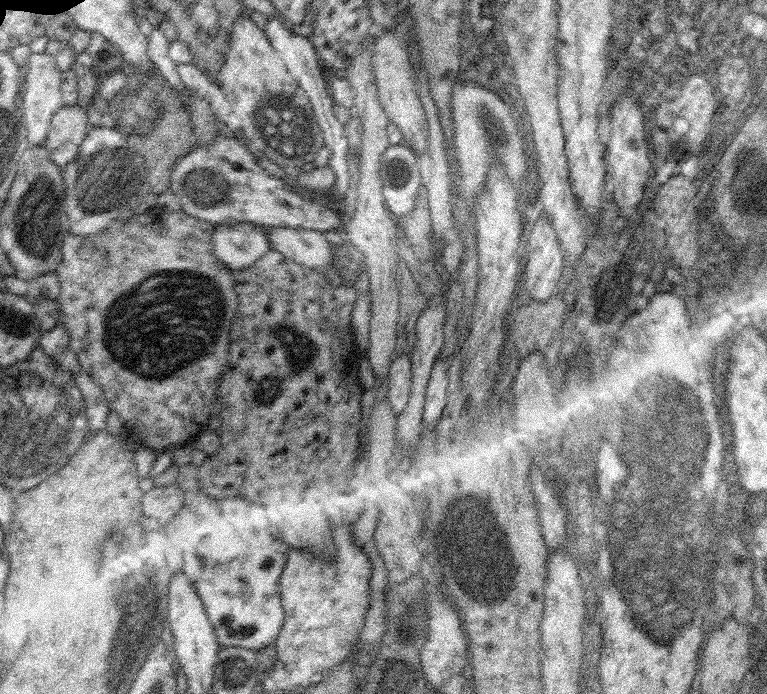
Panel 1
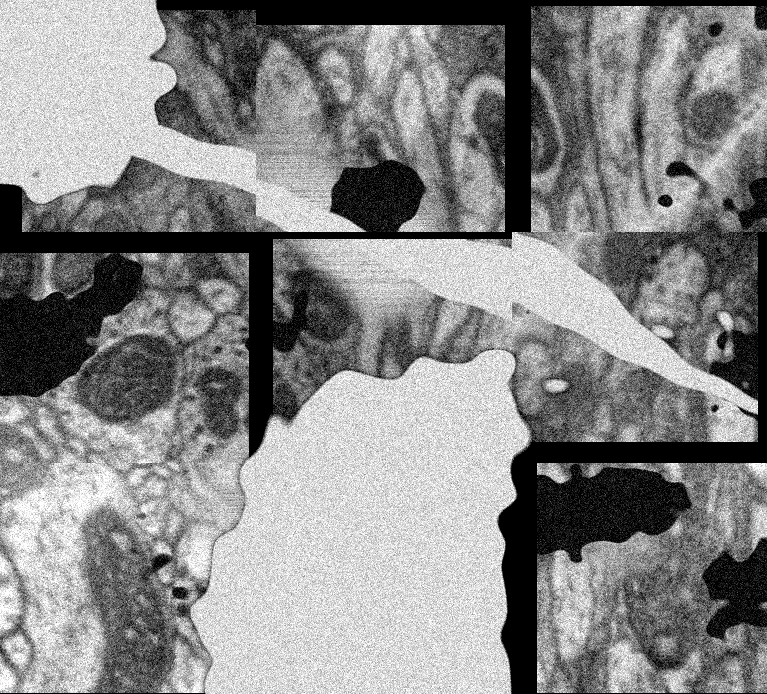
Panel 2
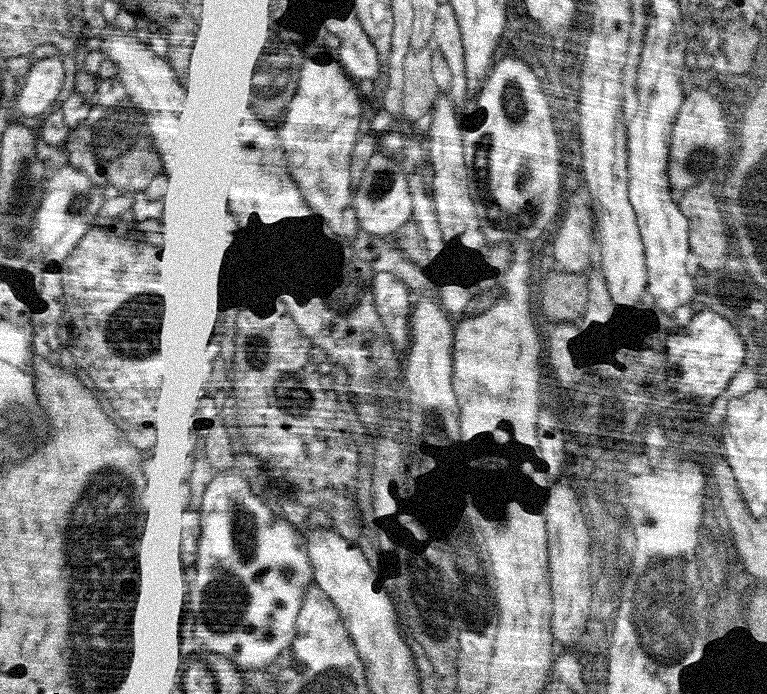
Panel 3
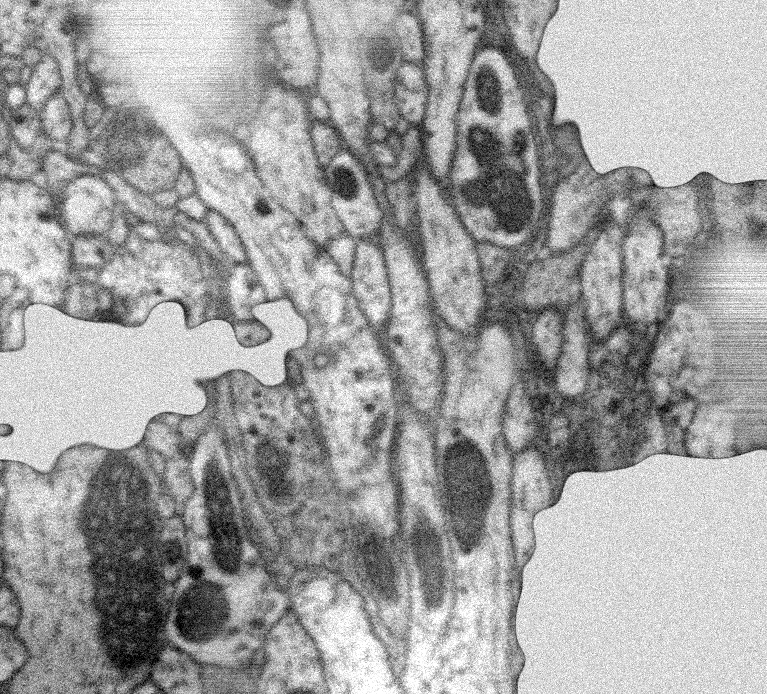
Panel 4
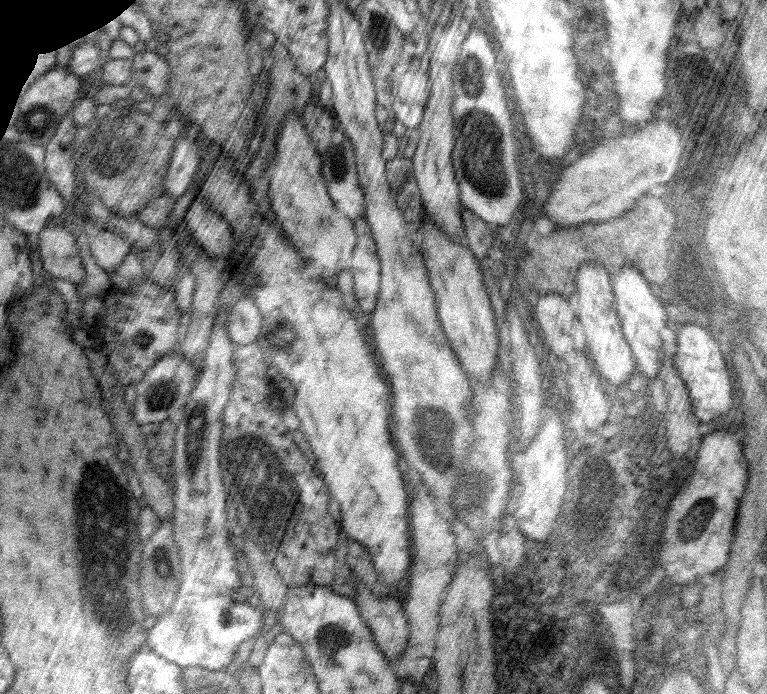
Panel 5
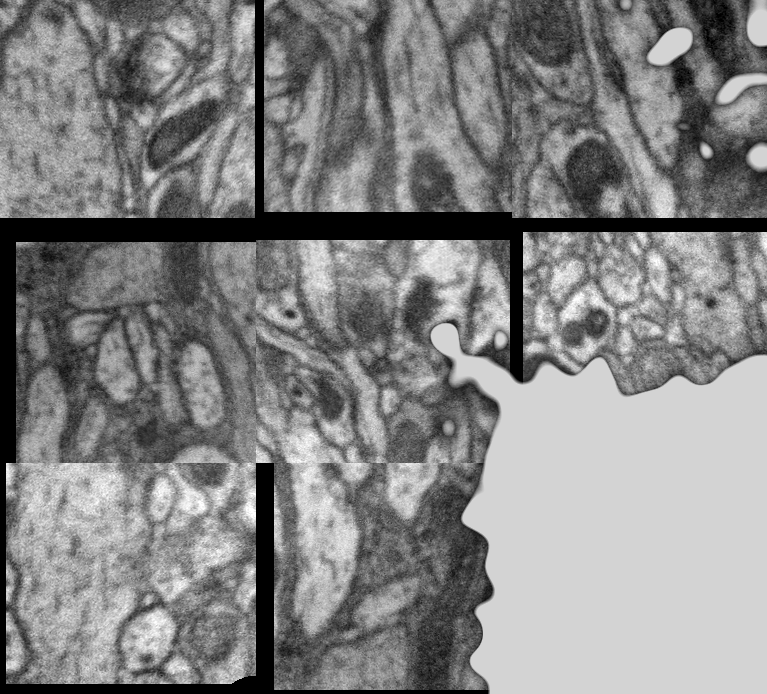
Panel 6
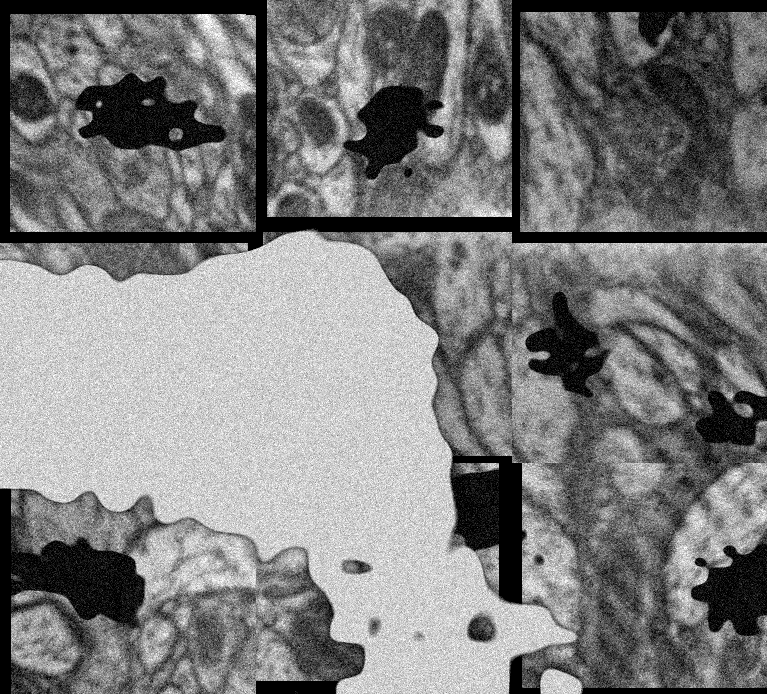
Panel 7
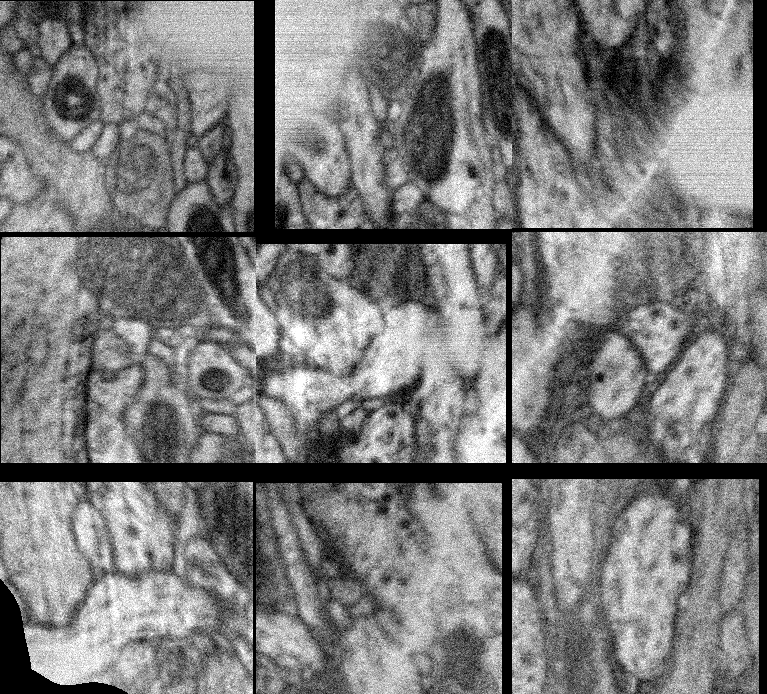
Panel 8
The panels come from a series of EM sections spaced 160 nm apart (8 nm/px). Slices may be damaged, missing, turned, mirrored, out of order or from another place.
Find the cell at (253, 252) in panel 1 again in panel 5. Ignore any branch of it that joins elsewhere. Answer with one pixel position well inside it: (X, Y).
(245, 323)

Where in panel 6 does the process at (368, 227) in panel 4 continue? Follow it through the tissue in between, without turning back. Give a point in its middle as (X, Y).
(334, 412)

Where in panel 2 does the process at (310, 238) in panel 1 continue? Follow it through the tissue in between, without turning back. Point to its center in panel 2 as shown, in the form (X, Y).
(224, 296)

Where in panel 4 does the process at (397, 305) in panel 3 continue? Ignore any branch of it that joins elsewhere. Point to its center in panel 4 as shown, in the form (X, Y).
(370, 278)

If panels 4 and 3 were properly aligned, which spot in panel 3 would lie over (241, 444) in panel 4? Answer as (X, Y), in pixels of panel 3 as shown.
(253, 427)

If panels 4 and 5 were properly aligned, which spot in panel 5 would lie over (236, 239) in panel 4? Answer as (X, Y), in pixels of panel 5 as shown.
(232, 248)

